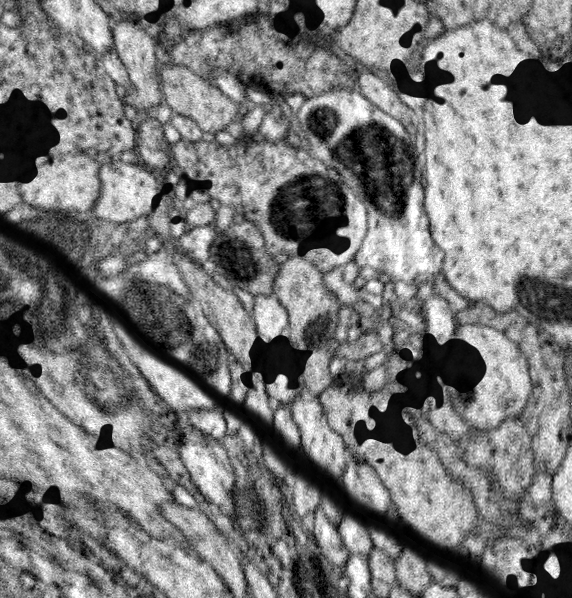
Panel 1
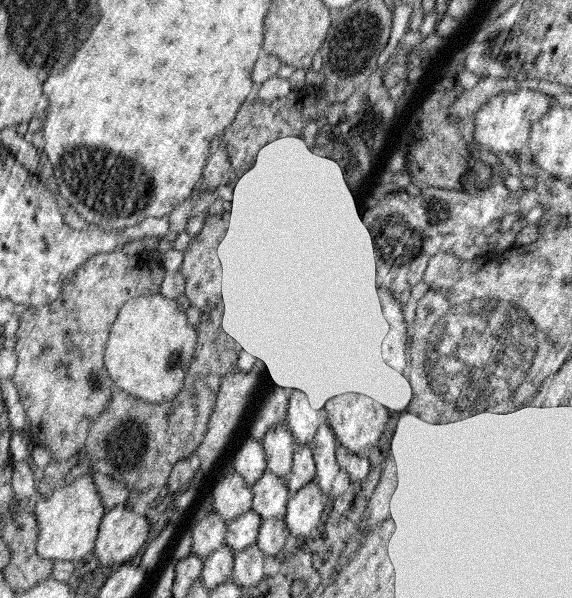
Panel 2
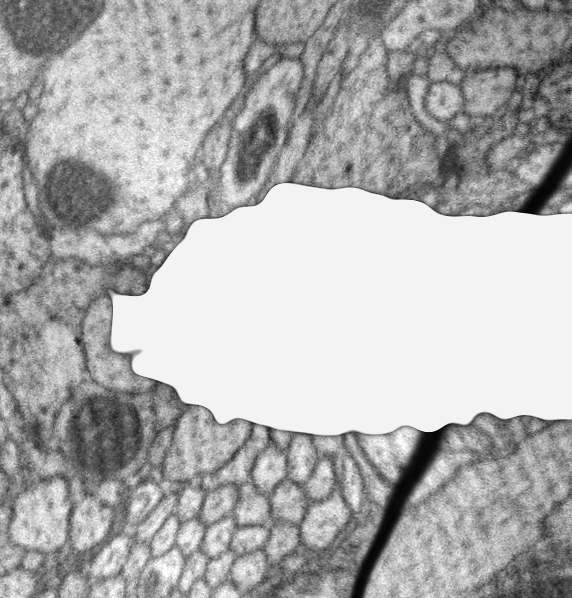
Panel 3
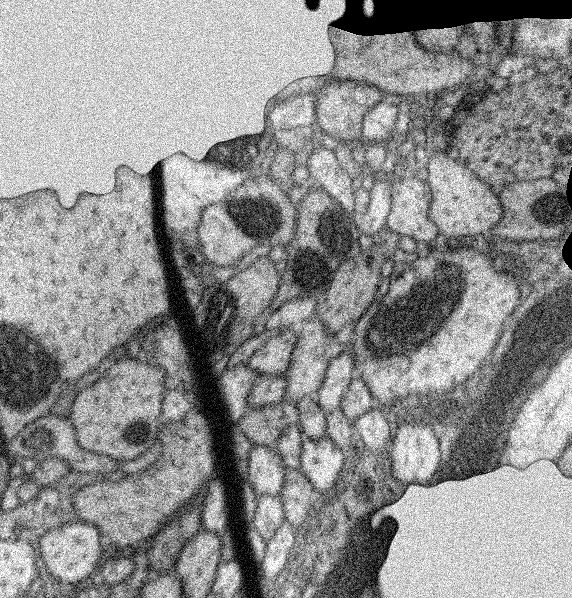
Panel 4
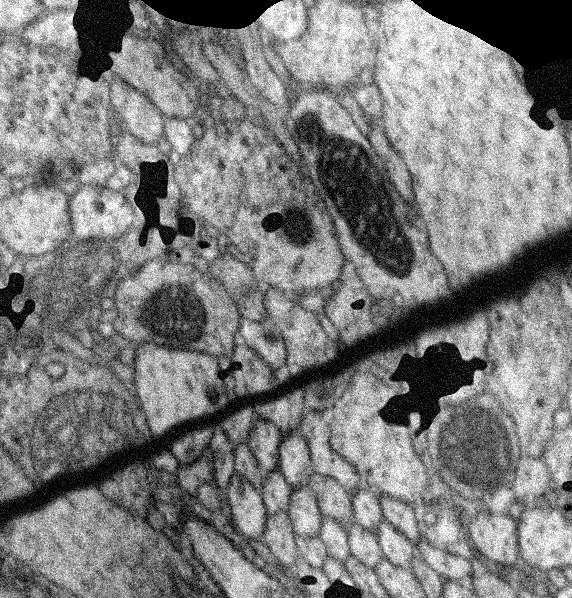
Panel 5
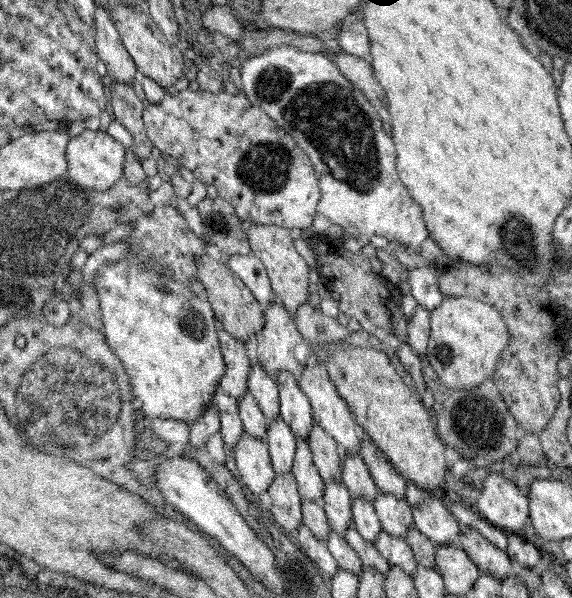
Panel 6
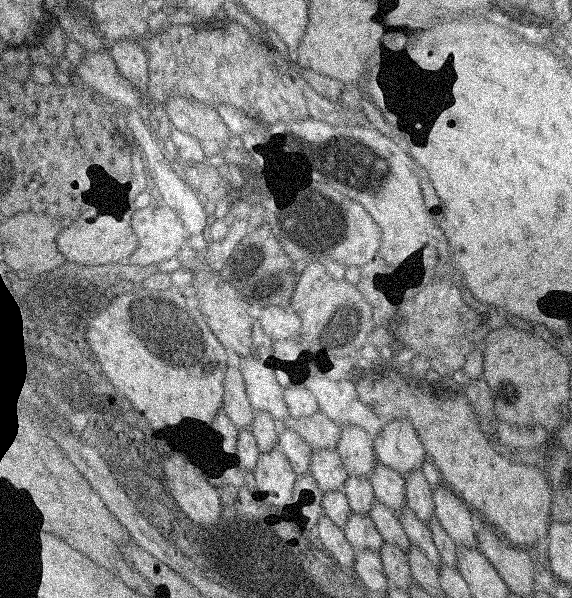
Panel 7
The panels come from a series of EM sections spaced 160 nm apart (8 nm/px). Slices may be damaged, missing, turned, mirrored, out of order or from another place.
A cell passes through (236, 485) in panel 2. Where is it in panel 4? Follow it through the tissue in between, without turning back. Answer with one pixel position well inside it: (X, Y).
(265, 469)

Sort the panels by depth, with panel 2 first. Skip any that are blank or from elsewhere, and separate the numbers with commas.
2, 3, 5, 6, 1, 7, 4

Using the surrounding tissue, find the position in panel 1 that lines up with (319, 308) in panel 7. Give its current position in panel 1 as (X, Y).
(306, 293)

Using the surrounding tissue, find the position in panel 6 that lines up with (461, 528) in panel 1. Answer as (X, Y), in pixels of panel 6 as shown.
(462, 466)

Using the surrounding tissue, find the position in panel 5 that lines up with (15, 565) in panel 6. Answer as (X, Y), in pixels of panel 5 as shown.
(35, 581)

